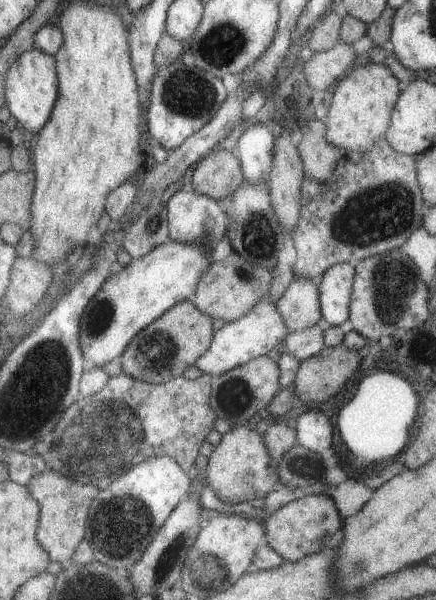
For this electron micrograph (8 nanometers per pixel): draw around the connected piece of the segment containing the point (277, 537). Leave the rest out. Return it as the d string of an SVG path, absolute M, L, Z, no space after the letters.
M300 493L294 501L288 502L262 521L265 544L269 545L284 561L293 562L313 554L315 548L321 550L321 542L330 539L342 528L342 518L335 502L327 493L314 495Z

